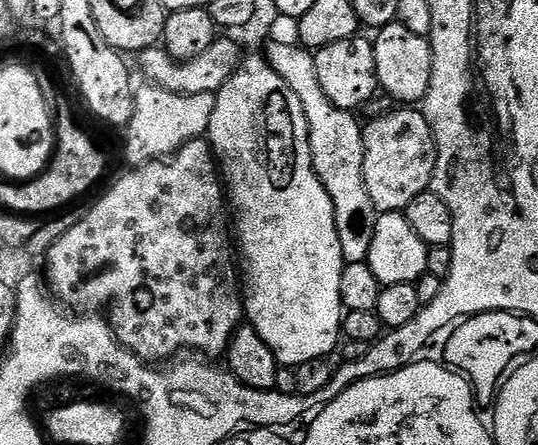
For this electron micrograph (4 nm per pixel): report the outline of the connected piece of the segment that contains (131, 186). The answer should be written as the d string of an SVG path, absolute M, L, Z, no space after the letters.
M204 137L192 139L167 161L145 163L142 167L133 167L125 172L125 175L84 216L81 214L77 218L74 229L70 229L63 237L58 237L56 244L48 251L46 283L51 294L65 308L75 309L80 313L92 313L100 309L96 307L108 307L106 318L108 326L112 328L113 337L125 349L133 351L139 359L168 361L181 354L180 347L193 347L194 350L201 351L201 353L196 353L204 357L223 356L228 350L228 342L232 339L233 332L241 326L244 304L242 287L238 282L238 267L234 262L234 243L230 238L230 223L226 218L226 191L222 186L221 176L218 174L218 164L213 156L211 143Z

